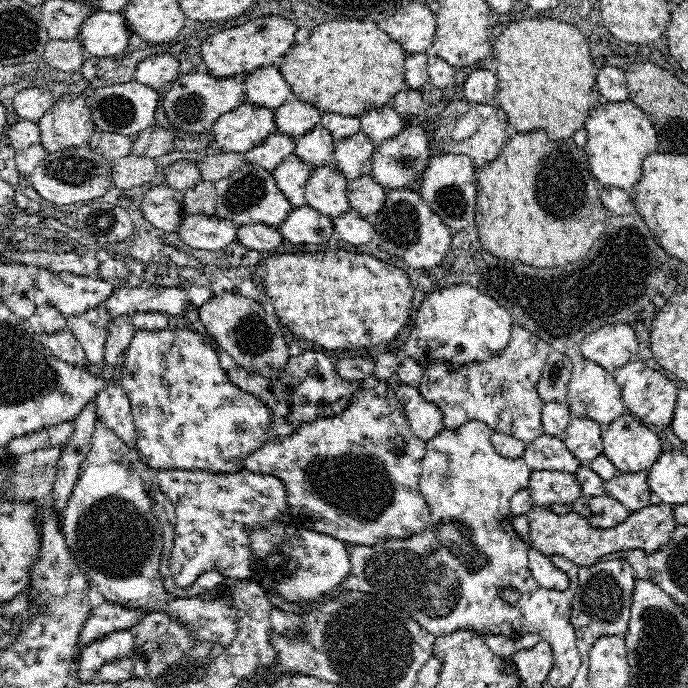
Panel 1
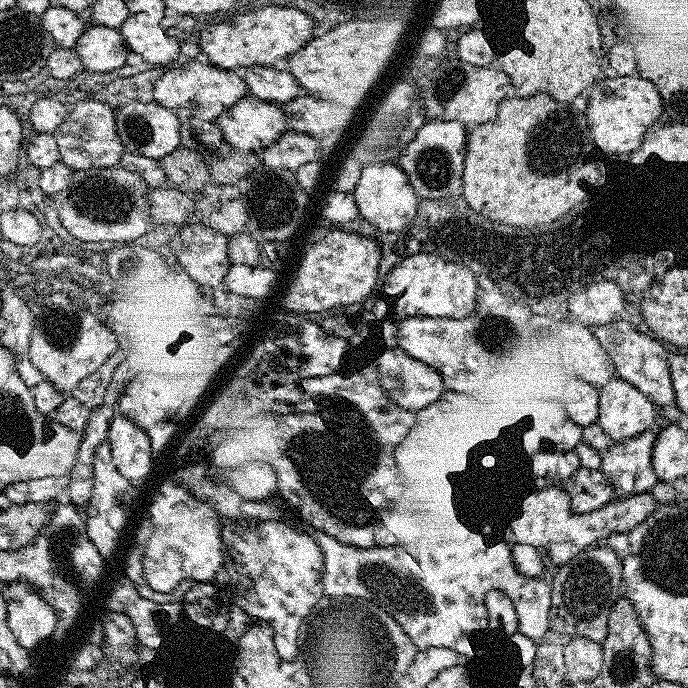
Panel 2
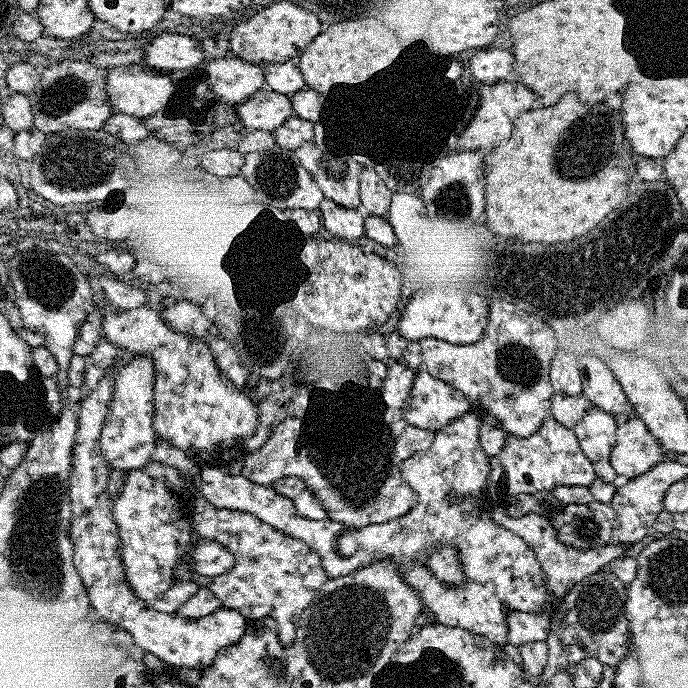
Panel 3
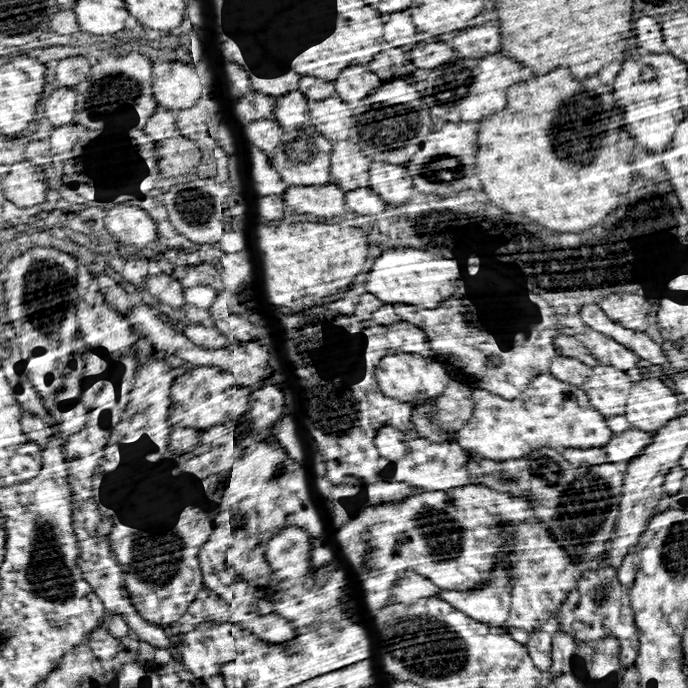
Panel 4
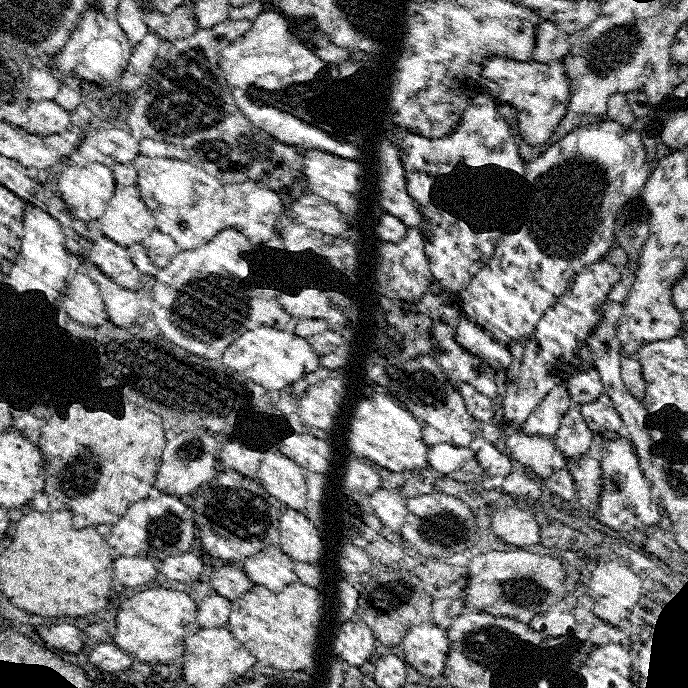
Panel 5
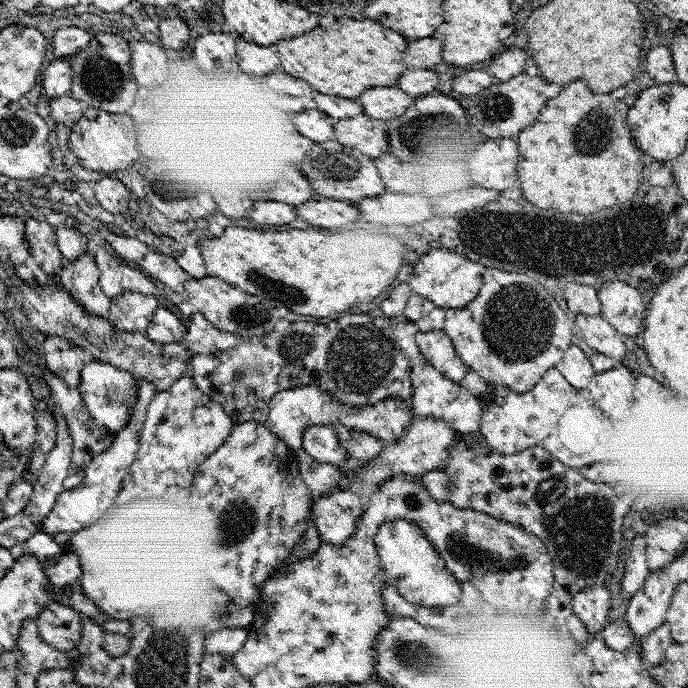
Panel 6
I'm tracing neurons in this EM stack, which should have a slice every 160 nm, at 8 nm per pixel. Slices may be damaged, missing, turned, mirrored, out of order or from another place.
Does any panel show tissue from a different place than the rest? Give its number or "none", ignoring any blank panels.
none

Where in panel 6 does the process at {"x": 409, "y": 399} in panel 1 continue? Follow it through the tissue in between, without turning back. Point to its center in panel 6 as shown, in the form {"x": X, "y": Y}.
{"x": 432, "y": 395}

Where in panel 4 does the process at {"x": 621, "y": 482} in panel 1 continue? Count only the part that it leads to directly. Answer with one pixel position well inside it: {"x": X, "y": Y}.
{"x": 643, "y": 480}

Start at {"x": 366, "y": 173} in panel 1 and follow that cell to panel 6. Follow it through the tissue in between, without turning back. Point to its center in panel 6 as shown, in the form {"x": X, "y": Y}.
{"x": 366, "y": 134}

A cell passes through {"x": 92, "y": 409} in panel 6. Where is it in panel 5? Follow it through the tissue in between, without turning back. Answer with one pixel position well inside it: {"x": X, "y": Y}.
{"x": 584, "y": 388}

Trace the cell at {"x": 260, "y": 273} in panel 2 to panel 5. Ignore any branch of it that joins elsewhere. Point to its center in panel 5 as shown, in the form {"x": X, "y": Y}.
{"x": 357, "y": 475}

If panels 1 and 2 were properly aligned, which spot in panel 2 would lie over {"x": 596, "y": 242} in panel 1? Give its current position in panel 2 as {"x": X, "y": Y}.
{"x": 579, "y": 207}

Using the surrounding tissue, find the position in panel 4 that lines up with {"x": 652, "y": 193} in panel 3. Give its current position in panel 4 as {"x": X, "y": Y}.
{"x": 649, "y": 201}

